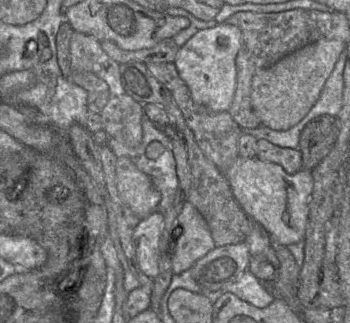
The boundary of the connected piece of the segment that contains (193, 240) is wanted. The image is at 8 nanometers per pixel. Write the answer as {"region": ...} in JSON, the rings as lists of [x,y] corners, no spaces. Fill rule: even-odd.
{"region":[[[186,202],[169,237],[169,260],[173,273],[189,270],[215,247],[207,222],[195,206]]]}

